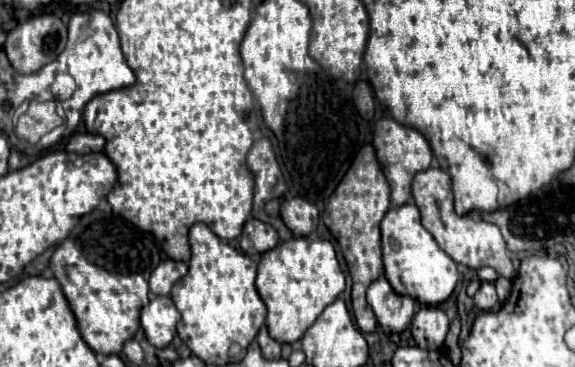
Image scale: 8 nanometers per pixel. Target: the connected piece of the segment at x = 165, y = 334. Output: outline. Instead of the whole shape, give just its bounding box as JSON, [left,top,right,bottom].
[141,295,181,347]

